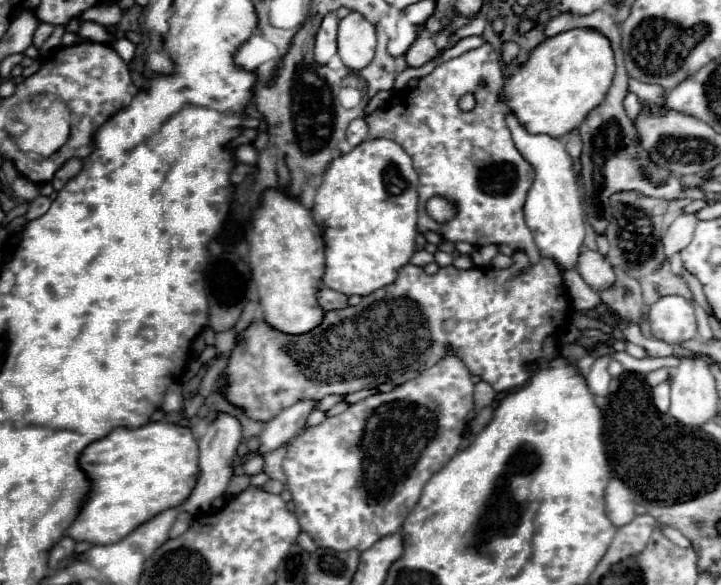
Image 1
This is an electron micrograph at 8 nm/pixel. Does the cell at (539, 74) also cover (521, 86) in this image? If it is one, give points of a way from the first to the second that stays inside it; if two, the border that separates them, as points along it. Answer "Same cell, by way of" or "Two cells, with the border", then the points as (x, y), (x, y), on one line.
Same cell, by way of (530, 81)

